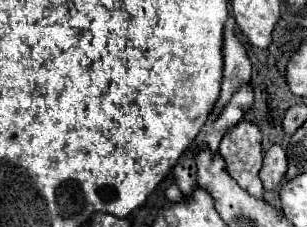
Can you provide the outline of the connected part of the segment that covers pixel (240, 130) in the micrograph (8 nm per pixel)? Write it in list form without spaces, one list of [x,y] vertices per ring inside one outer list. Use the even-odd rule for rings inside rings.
[[[241,120],[241,122],[237,124],[237,128],[233,128],[233,130],[221,140],[219,152],[221,152],[221,156],[225,158],[225,166],[227,166],[229,176],[235,178],[237,184],[239,184],[243,190],[247,190],[249,194],[253,194],[255,198],[263,198],[263,184],[261,184],[261,180],[259,180],[259,170],[261,170],[261,160],[263,160],[261,130],[259,130],[255,124]]]

